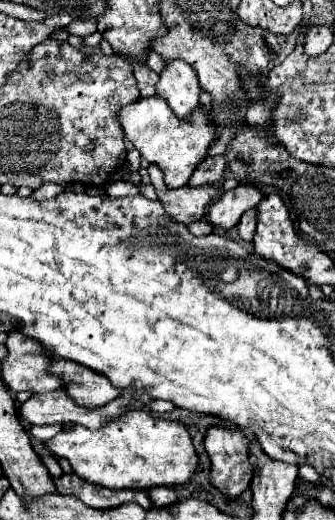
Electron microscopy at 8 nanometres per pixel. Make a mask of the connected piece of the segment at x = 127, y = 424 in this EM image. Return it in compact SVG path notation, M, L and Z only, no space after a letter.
M143 409L129 411L127 415L105 423L97 431L75 425L71 431L61 431L53 439L45 441L45 445L53 455L69 459L79 477L109 489L175 487L187 483L199 469L199 455L187 427L179 421L151 417Z

